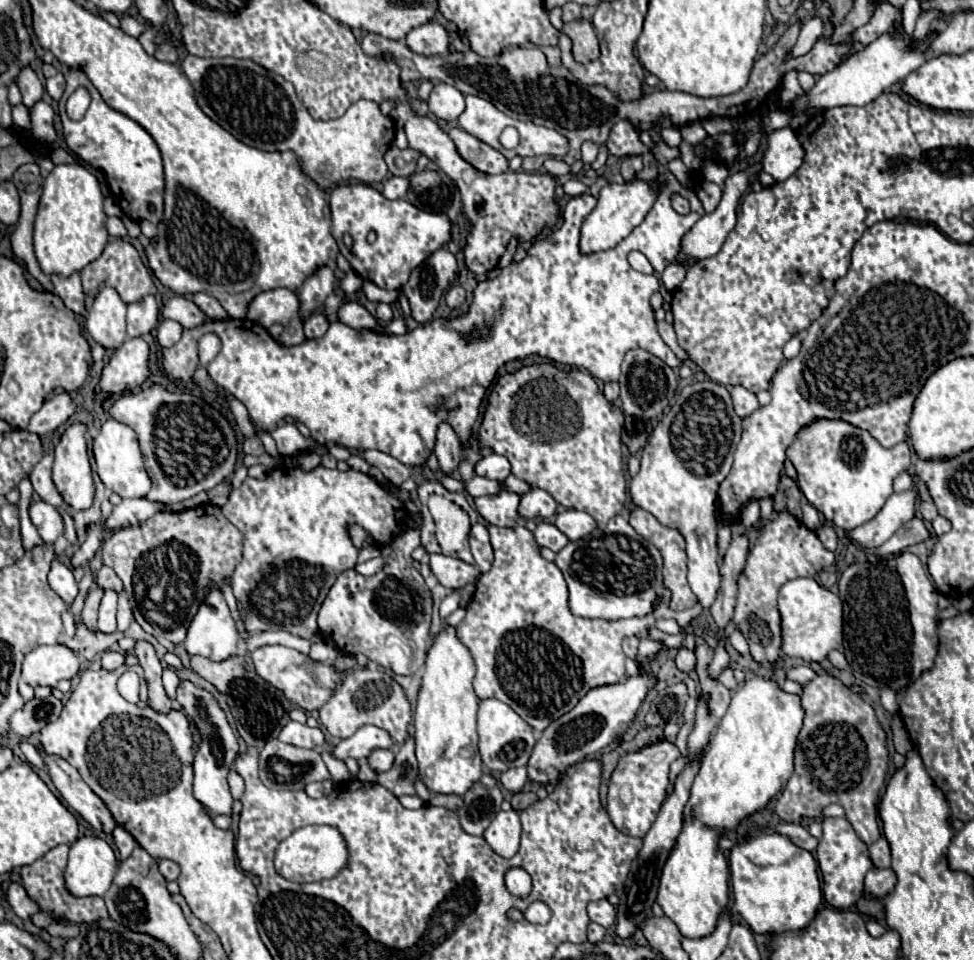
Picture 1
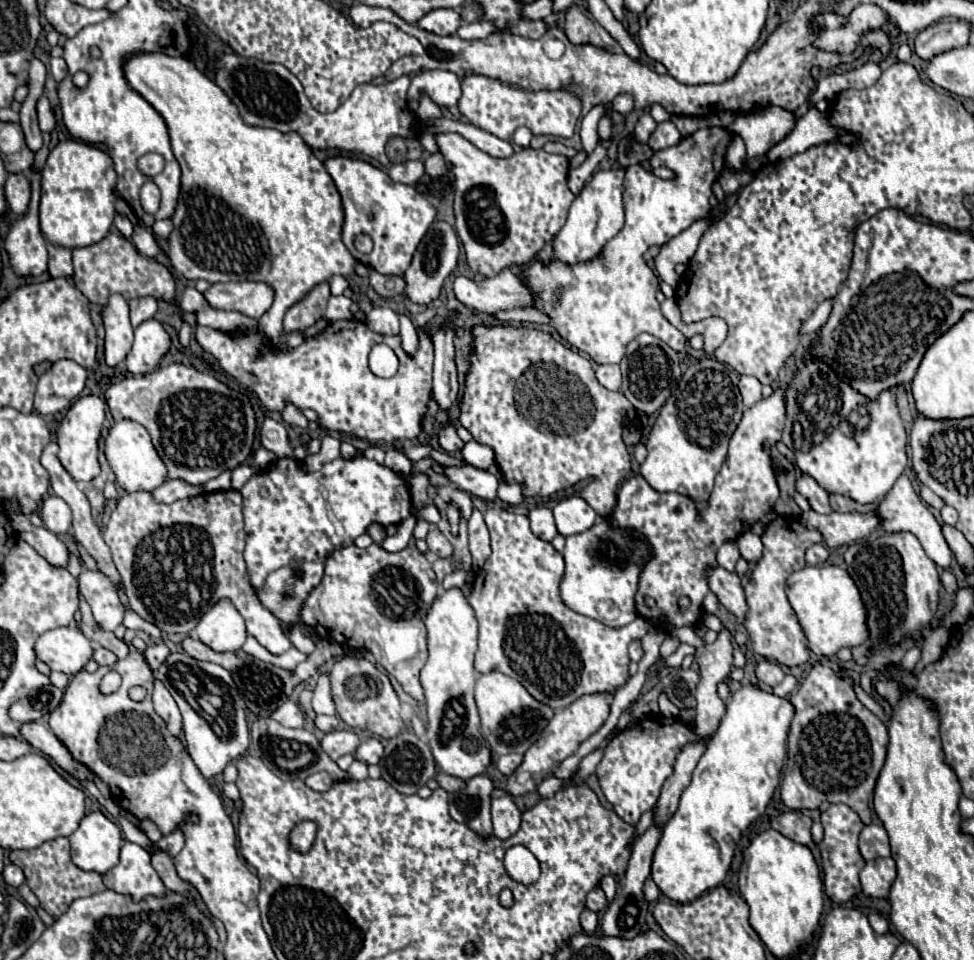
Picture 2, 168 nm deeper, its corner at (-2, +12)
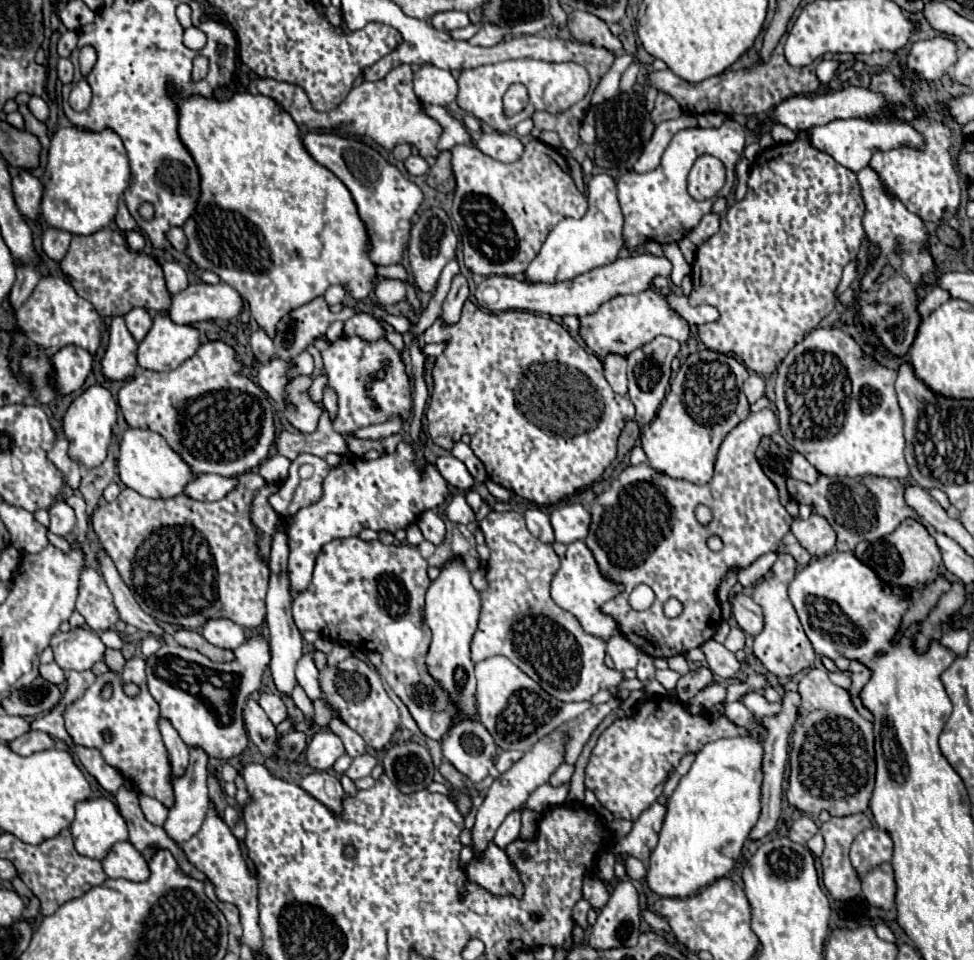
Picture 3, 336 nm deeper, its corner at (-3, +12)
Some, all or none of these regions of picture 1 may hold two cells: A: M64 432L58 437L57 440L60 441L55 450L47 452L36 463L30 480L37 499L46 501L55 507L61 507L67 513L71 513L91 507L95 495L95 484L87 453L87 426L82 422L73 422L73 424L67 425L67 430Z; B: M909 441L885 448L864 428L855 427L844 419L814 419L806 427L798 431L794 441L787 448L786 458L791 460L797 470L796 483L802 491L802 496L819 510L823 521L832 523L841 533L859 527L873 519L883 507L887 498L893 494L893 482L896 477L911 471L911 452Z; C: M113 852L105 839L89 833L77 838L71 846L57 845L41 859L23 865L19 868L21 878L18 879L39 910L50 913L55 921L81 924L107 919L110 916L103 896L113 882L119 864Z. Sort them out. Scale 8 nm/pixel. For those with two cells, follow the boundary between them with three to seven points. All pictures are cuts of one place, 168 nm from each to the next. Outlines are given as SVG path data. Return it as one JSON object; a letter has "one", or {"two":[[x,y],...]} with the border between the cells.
{"A":{"two":[[52,451],[52,481],[62,498],[73,510]]},"B":"one","C":{"two":[[69,846],[67,862],[63,871],[63,878],[67,889],[77,896],[102,896]]}}

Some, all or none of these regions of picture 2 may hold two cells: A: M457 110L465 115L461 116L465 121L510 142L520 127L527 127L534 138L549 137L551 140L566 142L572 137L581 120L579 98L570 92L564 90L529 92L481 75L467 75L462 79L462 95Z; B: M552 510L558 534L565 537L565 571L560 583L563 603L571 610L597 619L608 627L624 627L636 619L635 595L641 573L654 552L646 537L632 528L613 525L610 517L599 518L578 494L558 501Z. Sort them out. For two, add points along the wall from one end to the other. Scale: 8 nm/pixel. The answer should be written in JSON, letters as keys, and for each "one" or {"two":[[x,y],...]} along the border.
{"A":"one","B":{"two":[[599,518],[585,530],[571,534],[566,538]]}}

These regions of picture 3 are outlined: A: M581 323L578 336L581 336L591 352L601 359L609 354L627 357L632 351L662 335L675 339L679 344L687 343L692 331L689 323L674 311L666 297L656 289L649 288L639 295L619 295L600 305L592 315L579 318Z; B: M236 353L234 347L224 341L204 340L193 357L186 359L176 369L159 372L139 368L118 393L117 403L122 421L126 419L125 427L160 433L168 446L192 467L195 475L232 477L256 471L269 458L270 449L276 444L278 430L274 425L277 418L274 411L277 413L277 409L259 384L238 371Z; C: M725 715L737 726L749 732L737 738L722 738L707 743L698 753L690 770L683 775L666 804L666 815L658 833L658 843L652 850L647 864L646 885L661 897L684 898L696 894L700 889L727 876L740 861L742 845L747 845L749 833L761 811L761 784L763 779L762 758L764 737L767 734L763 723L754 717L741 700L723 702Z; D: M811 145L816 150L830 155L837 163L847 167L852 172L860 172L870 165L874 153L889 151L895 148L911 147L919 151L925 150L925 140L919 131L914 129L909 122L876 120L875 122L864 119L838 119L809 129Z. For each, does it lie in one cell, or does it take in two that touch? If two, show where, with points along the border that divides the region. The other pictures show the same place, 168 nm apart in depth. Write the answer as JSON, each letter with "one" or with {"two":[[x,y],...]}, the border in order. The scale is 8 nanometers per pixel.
{"A":"one","B":"one","C":"one","D":"one"}

